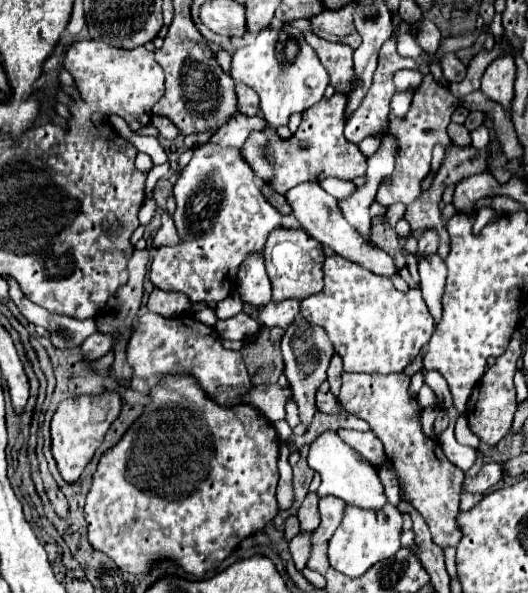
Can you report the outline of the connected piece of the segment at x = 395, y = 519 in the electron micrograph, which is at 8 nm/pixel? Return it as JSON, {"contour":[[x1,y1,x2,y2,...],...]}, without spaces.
{"contour":[[386,503,380,511,368,511,354,505,346,505,344,519,330,539,328,561,336,571,348,577,362,577,374,563,396,555,396,551,400,549,400,531,402,513,390,503]]}

